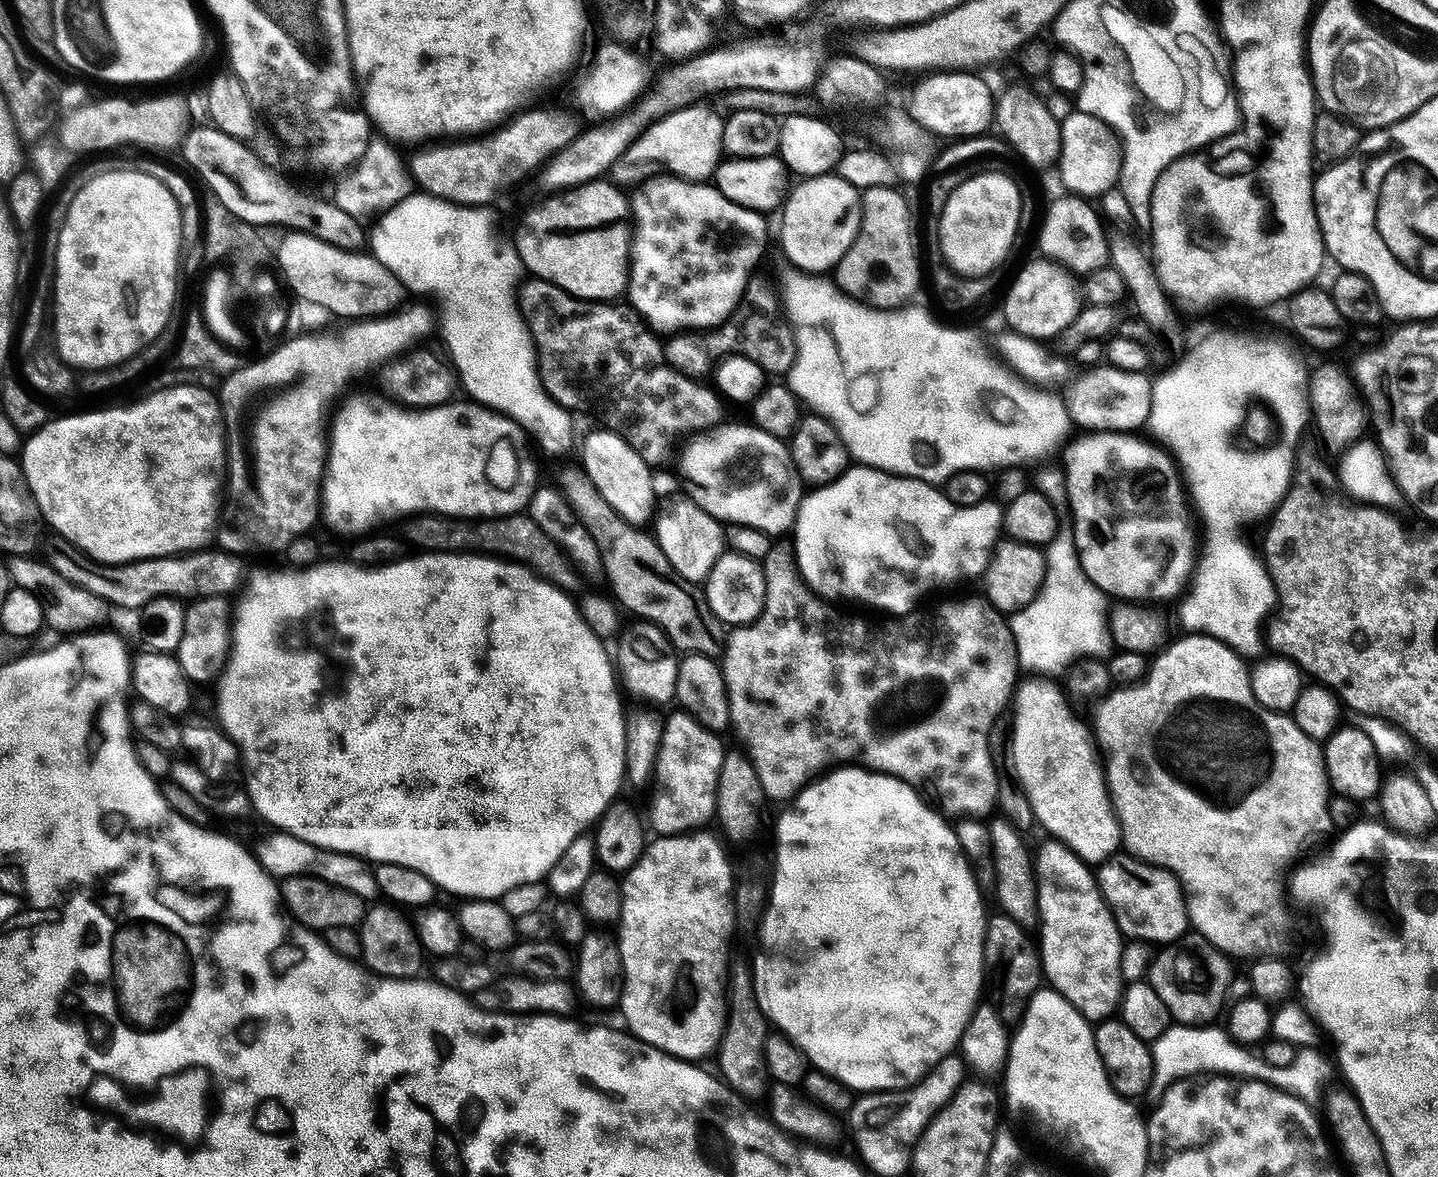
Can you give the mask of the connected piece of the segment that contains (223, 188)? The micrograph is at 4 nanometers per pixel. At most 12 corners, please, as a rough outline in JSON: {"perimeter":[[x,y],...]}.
{"perimeter":[[211,126],[184,160],[230,214],[281,224],[347,252],[365,225],[267,172],[245,141]]}

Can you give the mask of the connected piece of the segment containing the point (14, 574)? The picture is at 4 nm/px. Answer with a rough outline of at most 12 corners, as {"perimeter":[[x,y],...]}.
{"perimeter":[[32,554],[8,556],[13,585],[60,634],[107,625],[110,606]]}

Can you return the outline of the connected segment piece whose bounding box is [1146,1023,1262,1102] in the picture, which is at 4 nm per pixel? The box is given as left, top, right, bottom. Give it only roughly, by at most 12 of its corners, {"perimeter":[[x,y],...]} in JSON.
{"perimeter":[[1173,1023],[1151,1041],[1159,1101],[1201,1074],[1244,1078],[1257,1057],[1223,1027]]}

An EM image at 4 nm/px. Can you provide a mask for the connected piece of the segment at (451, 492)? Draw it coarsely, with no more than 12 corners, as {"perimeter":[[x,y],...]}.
{"perimeter":[[347,396],[322,520],[487,518],[538,487],[528,433],[475,402]]}

